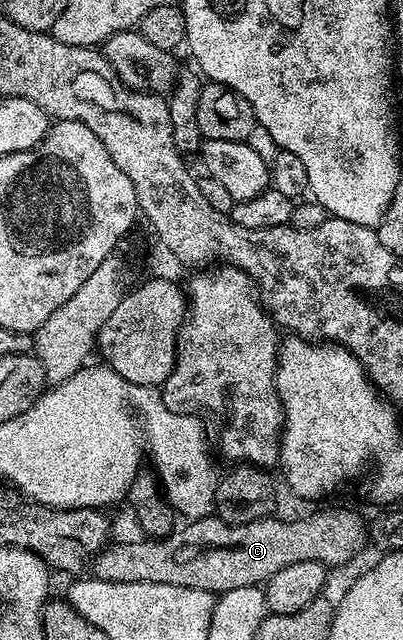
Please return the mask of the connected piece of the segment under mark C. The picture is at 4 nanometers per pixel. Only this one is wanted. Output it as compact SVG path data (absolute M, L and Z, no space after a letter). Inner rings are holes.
M321 510L318 514L309 514L306 518L297 518L294 522L284 522L278 516L270 516L267 518L260 518L254 522L247 524L239 524L232 526L223 521L222 518L210 516L208 518L199 518L185 524L185 527L174 529L173 533L168 534L166 538L150 538L148 536L142 537L142 542L117 542L106 544L105 547L93 557L91 563L92 577L103 580L104 582L142 582L143 584L175 584L179 588L191 588L192 590L206 590L211 592L214 596L225 594L229 590L249 590L253 586L260 587L262 584L269 581L271 576L275 576L275 572L279 572L279 568L287 568L287 564L303 564L303 560L311 560L312 562L321 562L327 568L333 566L341 566L344 562L349 562L361 549L364 548L365 542L367 546L367 522L360 518L353 510Z

